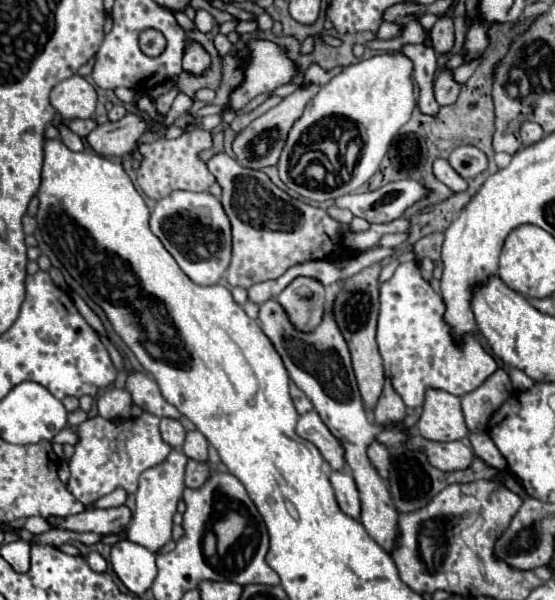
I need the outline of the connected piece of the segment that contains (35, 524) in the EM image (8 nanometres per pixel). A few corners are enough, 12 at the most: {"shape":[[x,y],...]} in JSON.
{"shape":[[32,516],[24,526],[32,534],[42,534],[52,526],[40,518]]}

